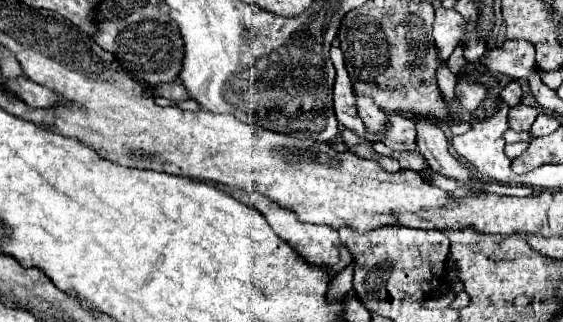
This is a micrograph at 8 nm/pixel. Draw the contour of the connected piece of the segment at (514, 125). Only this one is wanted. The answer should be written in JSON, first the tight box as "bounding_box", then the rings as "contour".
{"bounding_box":[508,104,538,130],"contour":[[[518,104],[514,108],[510,108],[510,114],[508,114],[508,124],[512,130],[530,130],[530,126],[534,124],[538,116],[538,110],[532,108],[532,106],[526,106],[526,104]]]}

